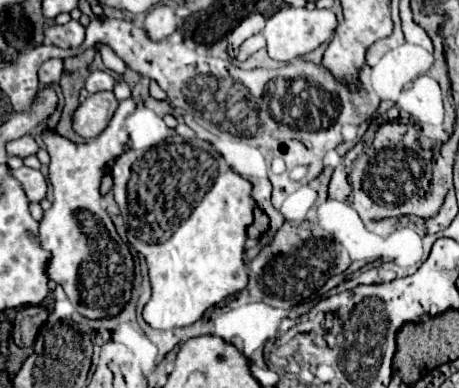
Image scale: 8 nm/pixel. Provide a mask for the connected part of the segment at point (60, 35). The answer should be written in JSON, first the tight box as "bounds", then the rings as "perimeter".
{"bounds":[46,21,84,49],"perimeter":[[[70,21],[66,25],[48,25],[46,37],[62,49],[80,47],[80,43],[84,41],[84,27],[78,21]]]}

